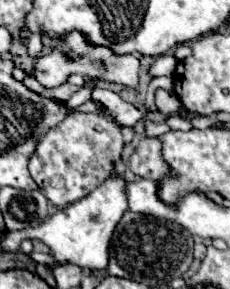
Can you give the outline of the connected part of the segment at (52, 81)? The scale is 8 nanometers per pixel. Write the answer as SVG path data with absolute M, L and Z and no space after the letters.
M70 31L62 37L58 37L58 43L52 47L48 55L36 57L34 59L34 77L44 85L44 87L58 87L68 81L70 75L82 75L88 79L102 79L102 81L112 81L112 83L122 83L126 87L136 89L138 87L138 59L128 53L128 55L118 55L108 47L102 45L92 45L86 41L86 37L80 31Z

